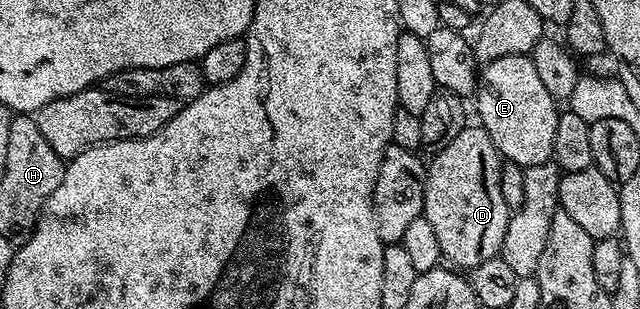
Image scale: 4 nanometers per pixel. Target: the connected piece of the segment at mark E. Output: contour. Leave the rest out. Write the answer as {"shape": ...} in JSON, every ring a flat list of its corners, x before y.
{"shape":[[501,55,501,59,486,62,477,77,474,101,475,109,479,112,478,124,489,135,493,147,499,152,503,161,512,161,526,167,552,160,553,139,557,139,557,119,561,109,553,99,553,95,549,95,549,91,541,83,530,56]]}

